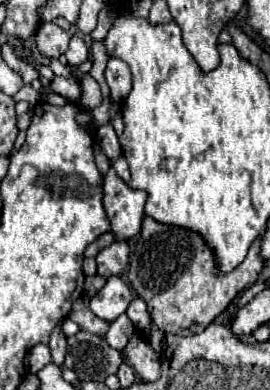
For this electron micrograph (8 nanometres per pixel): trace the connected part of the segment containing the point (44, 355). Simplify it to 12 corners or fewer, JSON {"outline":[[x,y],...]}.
{"outline":[[35,345],[27,353],[29,373],[51,363],[47,345]]}

